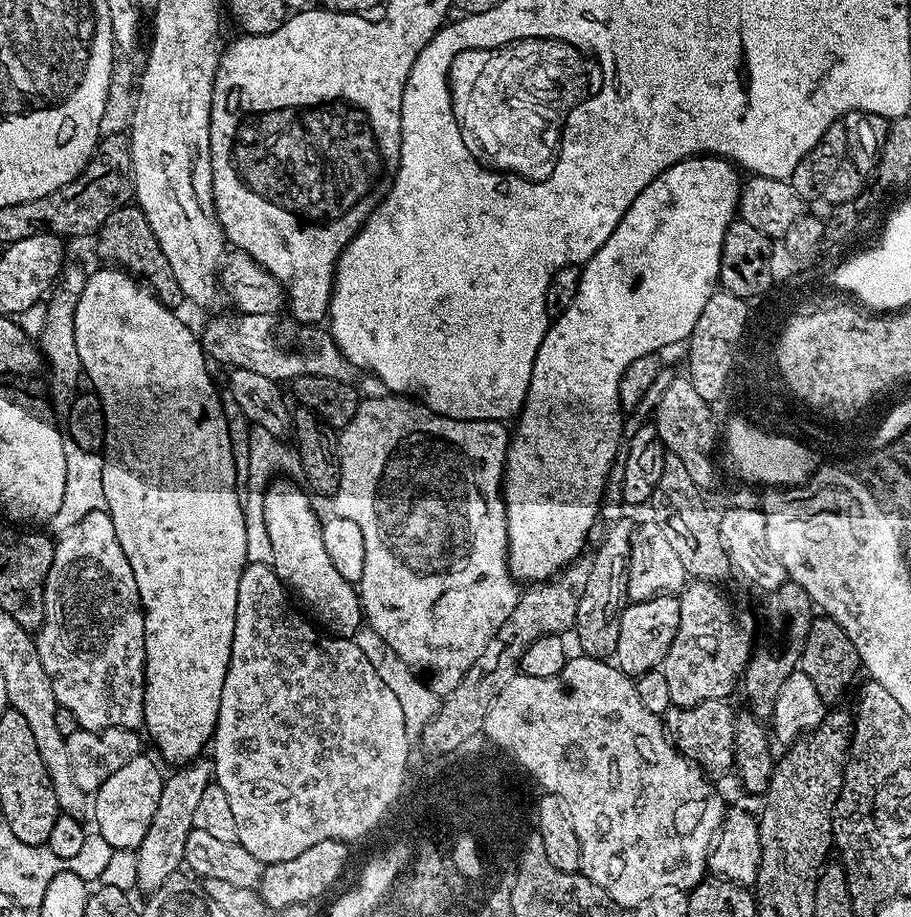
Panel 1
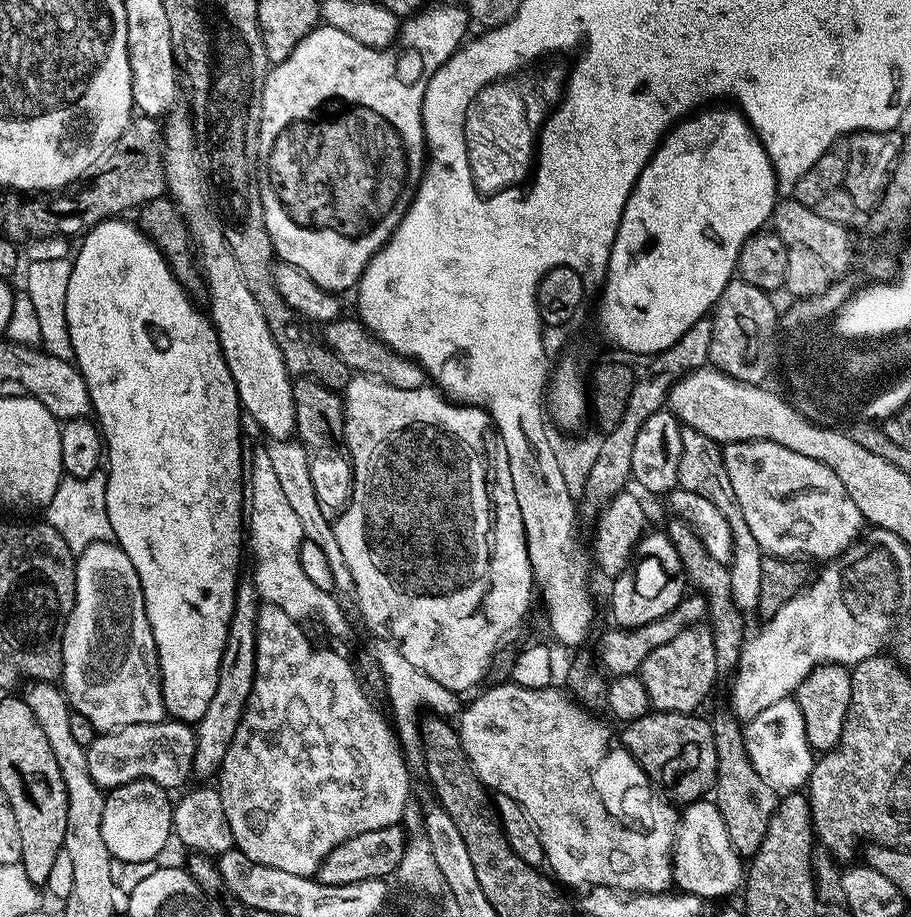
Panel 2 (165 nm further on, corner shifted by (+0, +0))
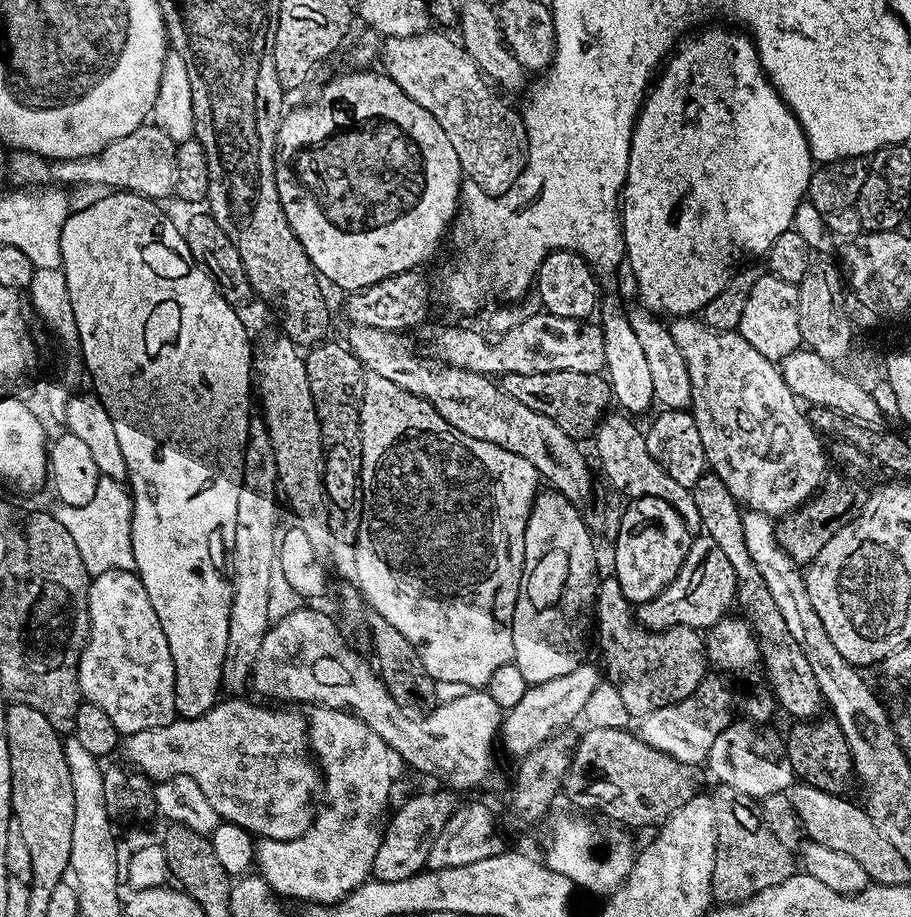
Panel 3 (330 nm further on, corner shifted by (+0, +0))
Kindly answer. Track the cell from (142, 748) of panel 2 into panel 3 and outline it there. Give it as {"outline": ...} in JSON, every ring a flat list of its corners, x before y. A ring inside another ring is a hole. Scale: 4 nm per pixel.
{"outline":[[224,698,215,704,206,714,202,714,198,718,173,718,166,726,158,726,150,730,138,730,137,732,129,732,123,737,122,743,119,745,118,752,124,755,123,763,131,766,141,776,147,777,152,782,159,782,170,778,171,776,185,776,186,778,194,778,194,782,198,782,198,787,202,790,202,794,206,794,206,799,210,801,210,806,214,806,214,810,218,810,221,821,229,824,236,824,239,828,245,828,247,832,251,832,253,837,263,838,265,840,293,840,302,834,306,834,306,830,312,825,314,819,314,807,312,808,312,799,318,796,318,789,322,784,322,773,318,767,317,761,310,755,308,746,308,722,303,715,299,716,296,712,287,712,284,706,268,706,272,708,263,708,260,704,251,704,248,700,240,700,244,698]]}

